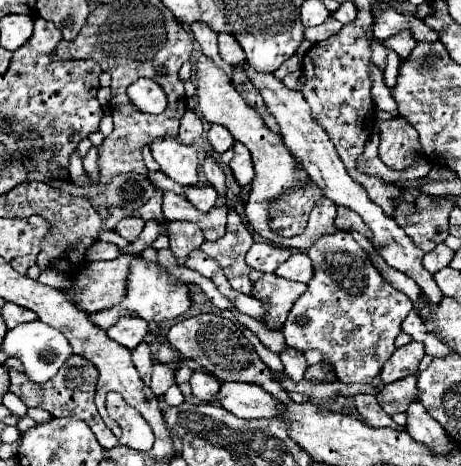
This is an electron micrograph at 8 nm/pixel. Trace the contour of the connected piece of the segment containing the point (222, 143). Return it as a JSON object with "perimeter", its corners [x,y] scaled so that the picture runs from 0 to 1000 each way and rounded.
{"perimeter":[[[458,268],[453,277],[453,307],[462,315],[466,328],[484,328],[492,324],[501,311],[505,311],[505,290],[492,273],[479,273],[479,268]]]}

